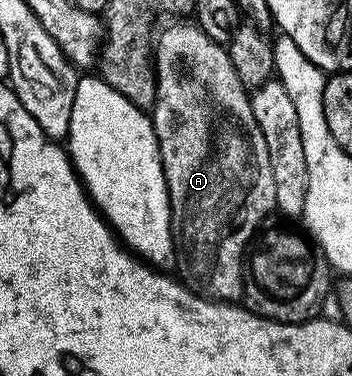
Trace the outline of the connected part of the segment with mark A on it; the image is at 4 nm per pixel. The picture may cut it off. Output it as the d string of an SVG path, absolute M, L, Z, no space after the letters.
M195 23L168 24L160 33L154 36L154 71L156 74L156 99L150 109L152 125L158 138L162 170L166 178L166 186L170 194L170 210L172 211L172 241L176 258L174 268L177 268L179 279L197 296L208 300L221 302L236 302L244 294L244 269L246 267L246 249L256 234L256 229L264 223L266 217L275 209L274 173L270 170L270 154L266 151L266 138L262 138L262 130L258 130L258 122L254 122L254 110L250 92L242 86L238 74L228 57L227 47L215 44Z

